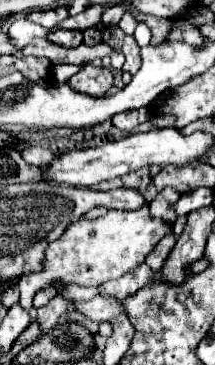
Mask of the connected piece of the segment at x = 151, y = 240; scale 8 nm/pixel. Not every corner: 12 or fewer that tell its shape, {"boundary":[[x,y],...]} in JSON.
{"boundary":[[148,205],[72,221],[20,305],[54,283],[100,287],[134,271],[168,223]]}

